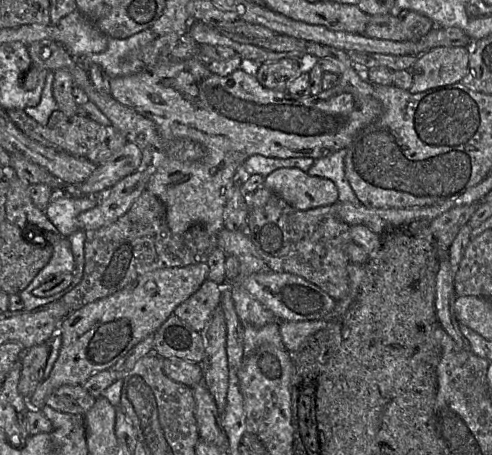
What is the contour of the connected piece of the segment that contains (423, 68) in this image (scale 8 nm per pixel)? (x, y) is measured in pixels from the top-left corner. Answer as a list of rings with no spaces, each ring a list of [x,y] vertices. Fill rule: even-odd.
[[[436,47],[419,55],[411,67],[413,83],[410,93],[424,92],[461,82],[468,73],[469,47]]]

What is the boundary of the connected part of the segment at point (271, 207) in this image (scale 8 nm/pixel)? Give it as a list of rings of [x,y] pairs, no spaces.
[[[272,193],[264,206],[250,208],[247,232],[269,270],[301,276],[340,300],[349,292],[346,246],[350,241],[350,225],[336,216],[337,211],[337,203],[297,210]]]

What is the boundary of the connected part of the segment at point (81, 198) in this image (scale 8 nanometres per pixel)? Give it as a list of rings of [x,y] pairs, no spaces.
[[[57,194],[45,209],[45,214],[56,227],[62,237],[81,230],[77,217],[80,213],[93,208],[97,203],[97,195]]]

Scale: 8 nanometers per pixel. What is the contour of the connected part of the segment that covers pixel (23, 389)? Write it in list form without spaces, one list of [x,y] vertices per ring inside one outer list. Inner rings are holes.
[[[47,343],[34,345],[21,355],[18,391],[27,401],[42,382],[43,371],[49,355]]]

